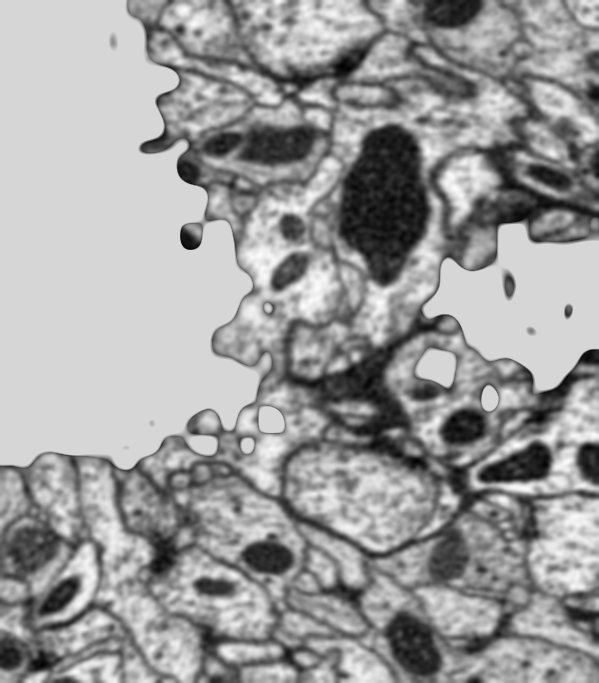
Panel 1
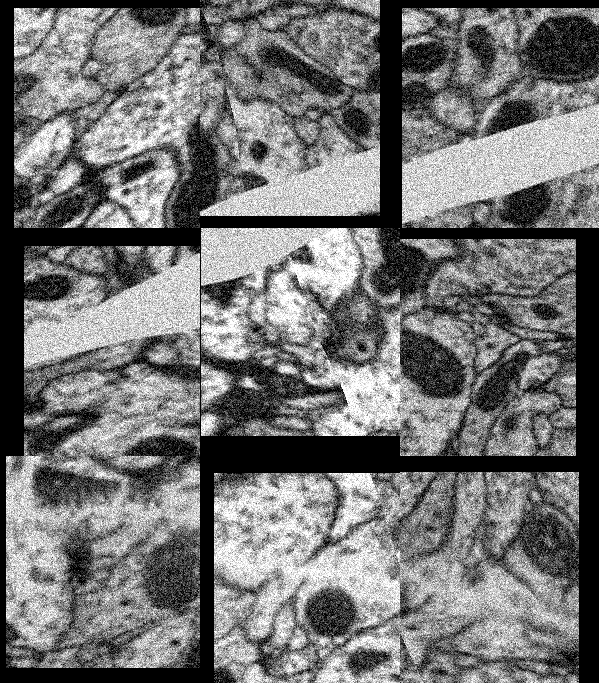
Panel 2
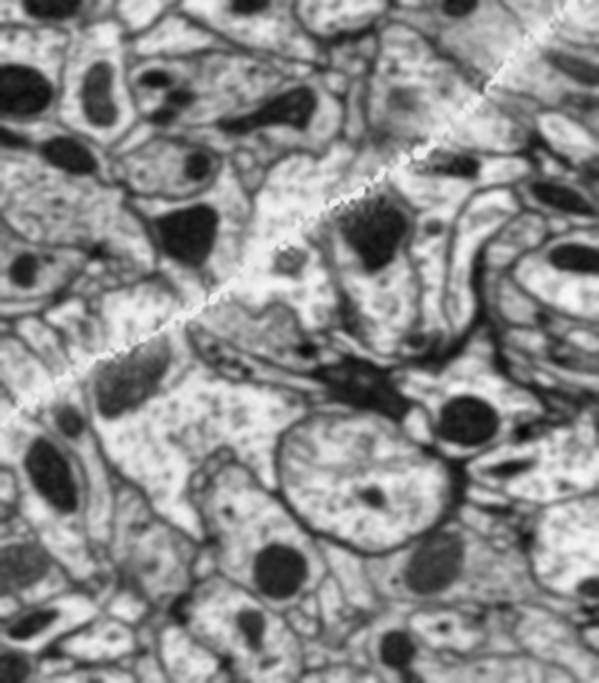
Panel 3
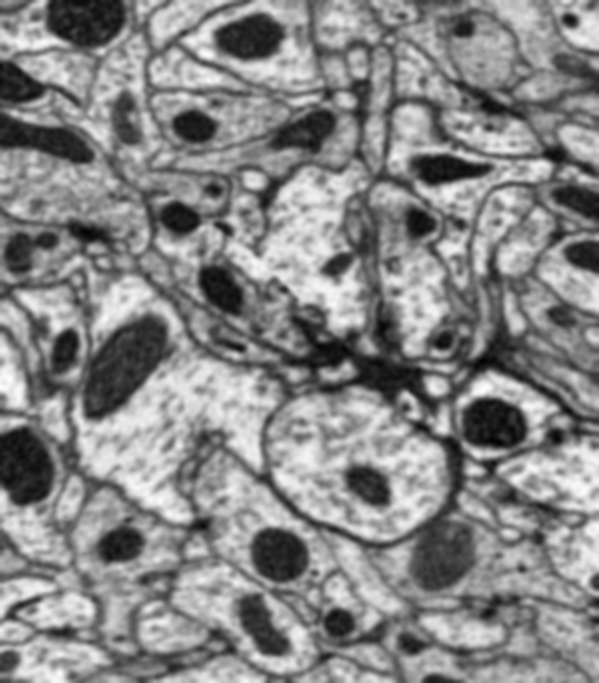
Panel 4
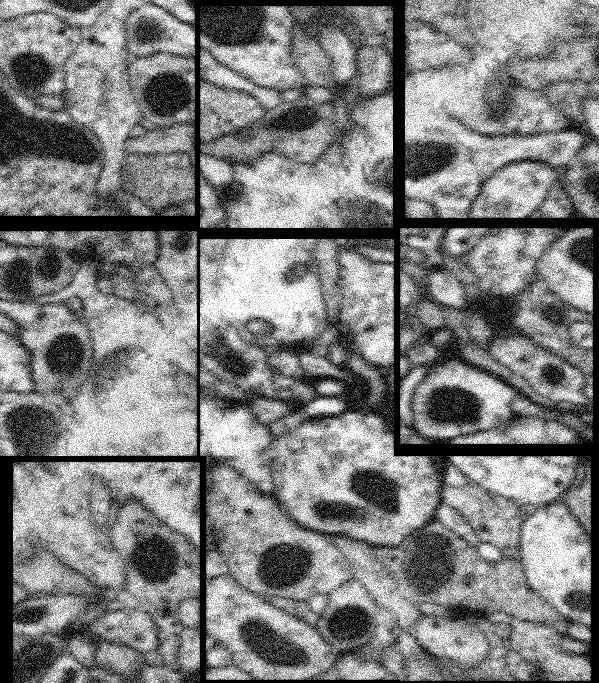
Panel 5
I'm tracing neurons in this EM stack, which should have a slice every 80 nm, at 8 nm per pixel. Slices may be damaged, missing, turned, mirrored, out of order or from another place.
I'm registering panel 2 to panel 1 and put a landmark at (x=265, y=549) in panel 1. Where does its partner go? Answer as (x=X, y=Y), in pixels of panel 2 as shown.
(x=332, y=603)

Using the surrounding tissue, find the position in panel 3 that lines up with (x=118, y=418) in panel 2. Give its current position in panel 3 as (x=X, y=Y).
(x=499, y=377)

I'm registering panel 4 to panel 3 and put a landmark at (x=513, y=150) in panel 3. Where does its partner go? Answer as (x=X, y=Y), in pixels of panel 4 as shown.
(x=525, y=154)

